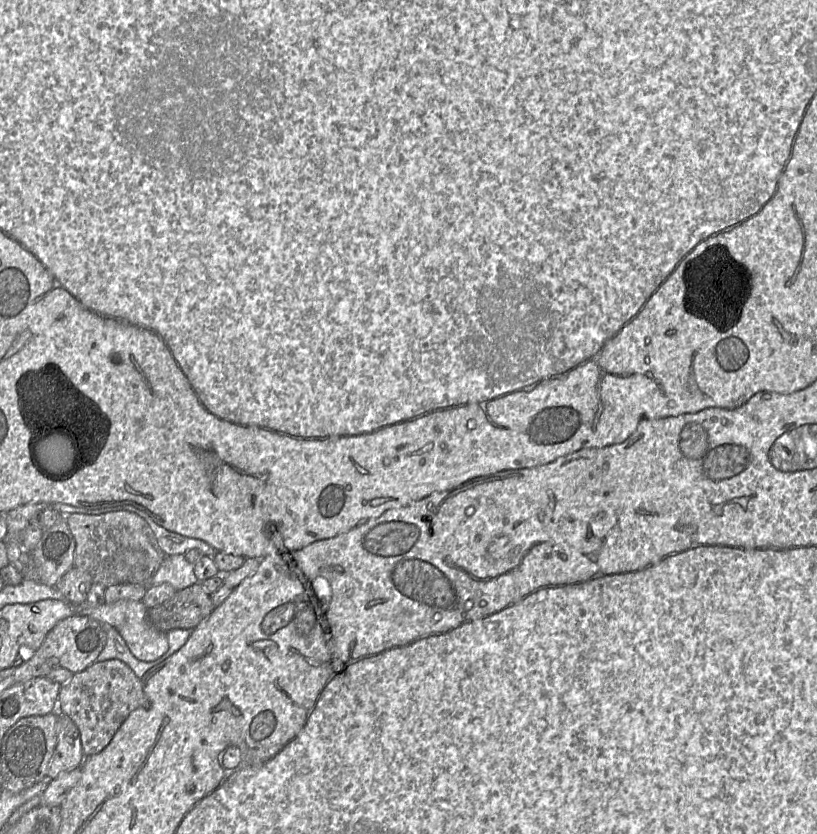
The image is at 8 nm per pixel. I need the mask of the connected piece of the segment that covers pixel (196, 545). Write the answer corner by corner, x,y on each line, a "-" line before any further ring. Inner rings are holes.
124,507
121,510
116,511
128,511
141,517
150,526
155,534
159,547
167,556
175,554
185,554
185,552
191,549
198,549
203,555
213,557
217,552
211,545
205,541
197,538
190,538
182,536
175,532
169,531
162,526
155,523
151,517
145,513
141,513
131,507

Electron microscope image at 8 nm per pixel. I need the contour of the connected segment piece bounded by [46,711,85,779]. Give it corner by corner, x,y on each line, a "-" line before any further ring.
59,711
56,733
57,743
46,774
51,779
80,767
85,759
77,726
68,716

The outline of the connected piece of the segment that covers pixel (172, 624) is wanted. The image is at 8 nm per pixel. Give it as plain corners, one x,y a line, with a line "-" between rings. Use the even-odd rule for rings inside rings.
196,583
176,591
171,599
148,609
148,615
151,624
163,633
174,629
192,631
213,609
210,596
200,583

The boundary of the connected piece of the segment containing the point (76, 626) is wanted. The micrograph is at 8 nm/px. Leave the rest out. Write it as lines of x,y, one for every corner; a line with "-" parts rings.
75,614
59,621
35,653
41,654
52,668
63,667
74,674
97,661
105,643
106,631
103,623
87,615

